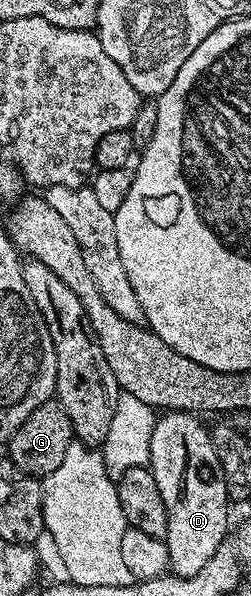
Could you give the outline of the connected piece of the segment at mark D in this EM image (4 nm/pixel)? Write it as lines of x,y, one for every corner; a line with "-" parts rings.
169,409
162,415
165,416
154,427
152,424
147,435
147,466
155,477
155,485
159,485
159,493
163,493
163,505
167,505
167,537
163,540
163,551
172,574
194,575
215,557
219,545
230,534
231,500
210,428
205,428
196,414
187,411

